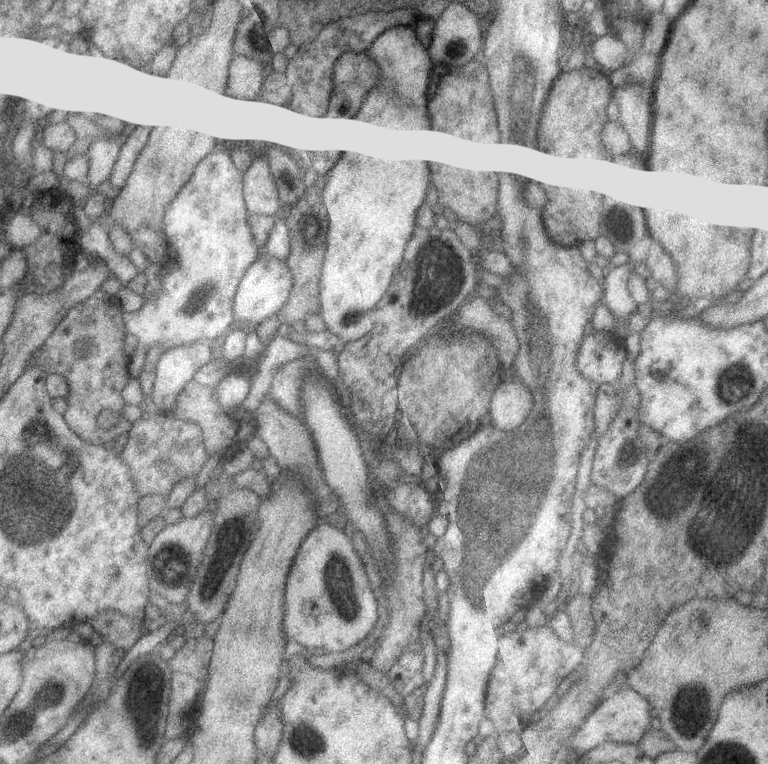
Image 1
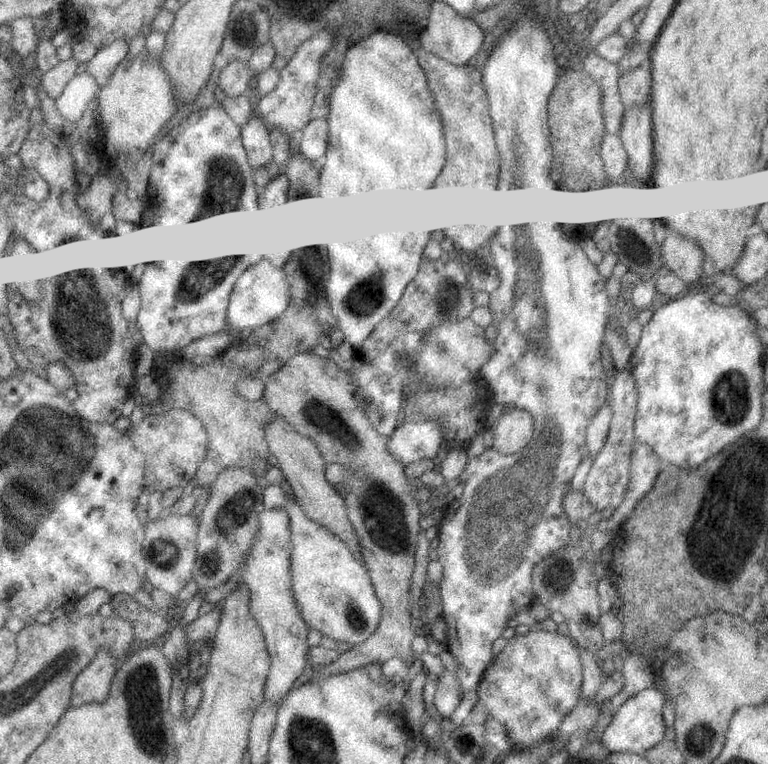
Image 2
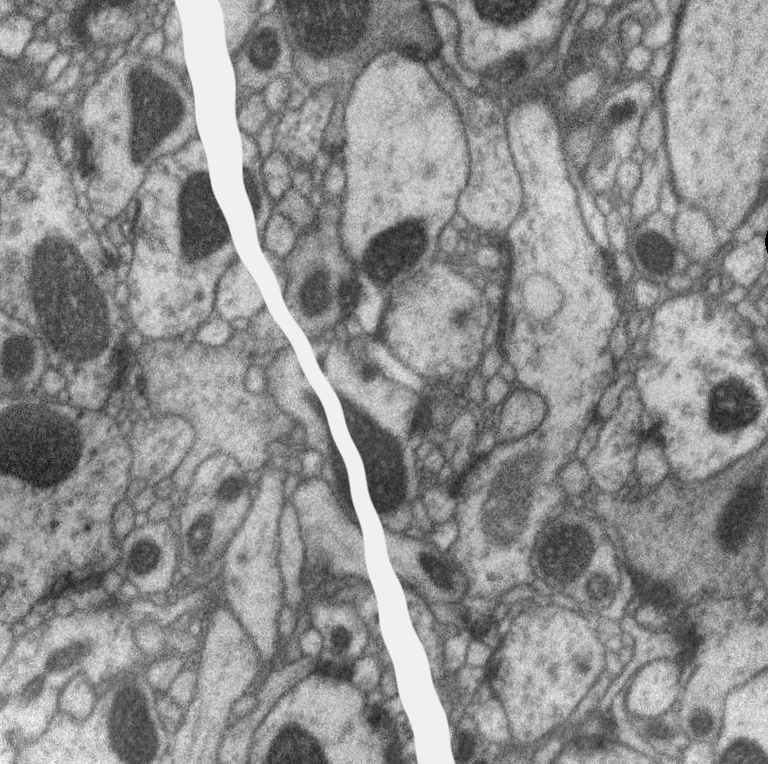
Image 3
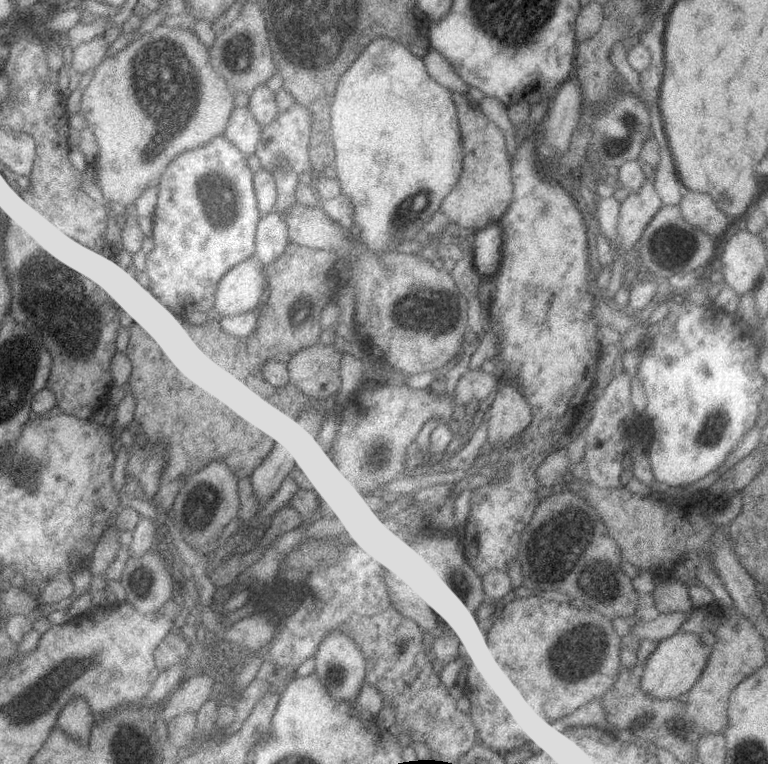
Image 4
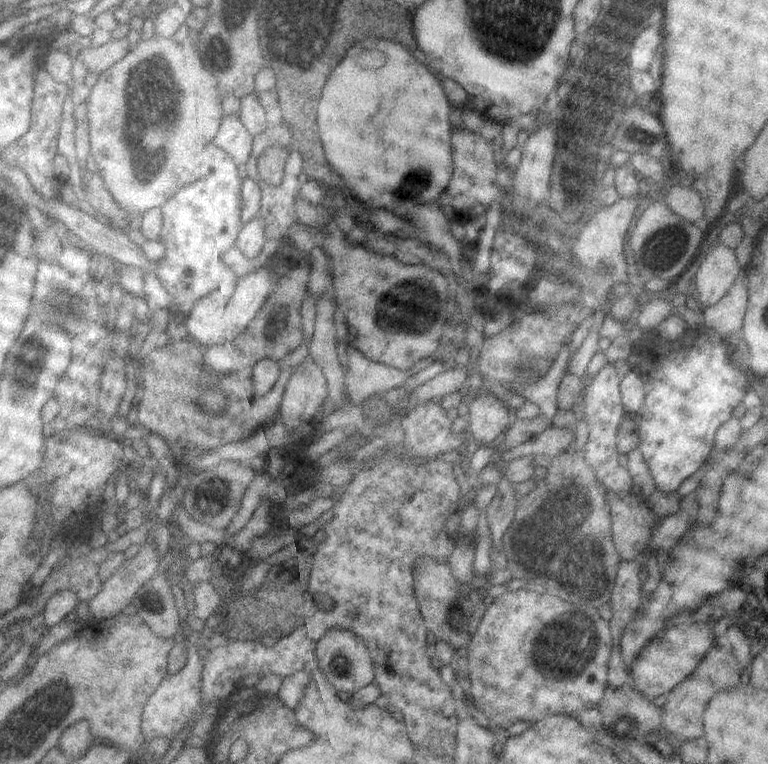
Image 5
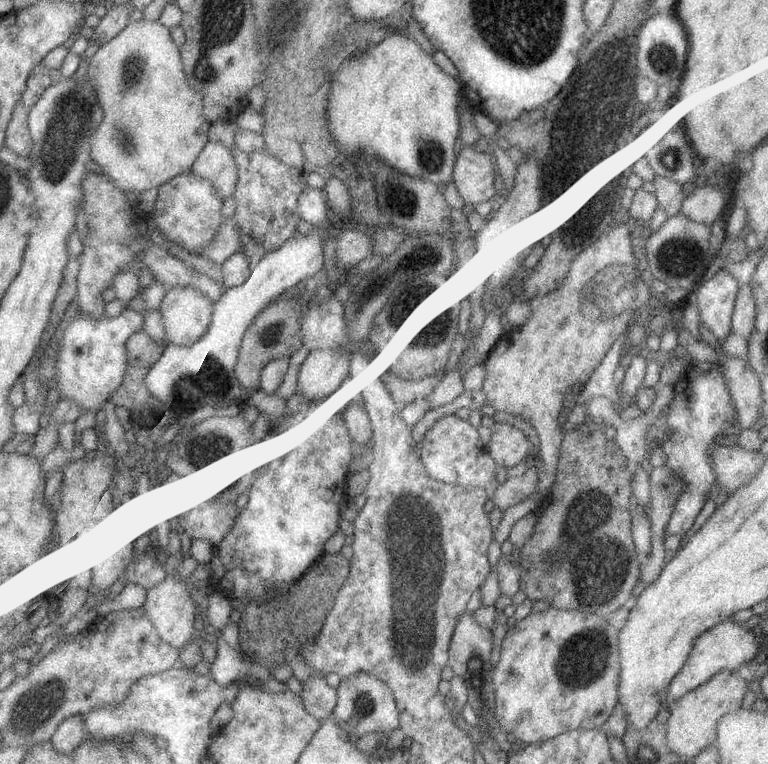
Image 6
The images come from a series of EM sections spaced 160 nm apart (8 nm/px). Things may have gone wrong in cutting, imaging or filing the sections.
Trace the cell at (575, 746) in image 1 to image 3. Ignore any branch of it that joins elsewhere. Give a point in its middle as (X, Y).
(655, 687)

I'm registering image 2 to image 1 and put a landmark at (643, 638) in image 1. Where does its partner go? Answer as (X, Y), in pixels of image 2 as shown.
(652, 652)

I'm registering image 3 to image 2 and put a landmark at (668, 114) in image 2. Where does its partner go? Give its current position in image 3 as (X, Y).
(682, 131)

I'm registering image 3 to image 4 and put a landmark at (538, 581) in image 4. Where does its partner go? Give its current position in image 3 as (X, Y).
(544, 585)

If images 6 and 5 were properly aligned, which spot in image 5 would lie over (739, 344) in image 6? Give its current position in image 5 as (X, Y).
(724, 333)

